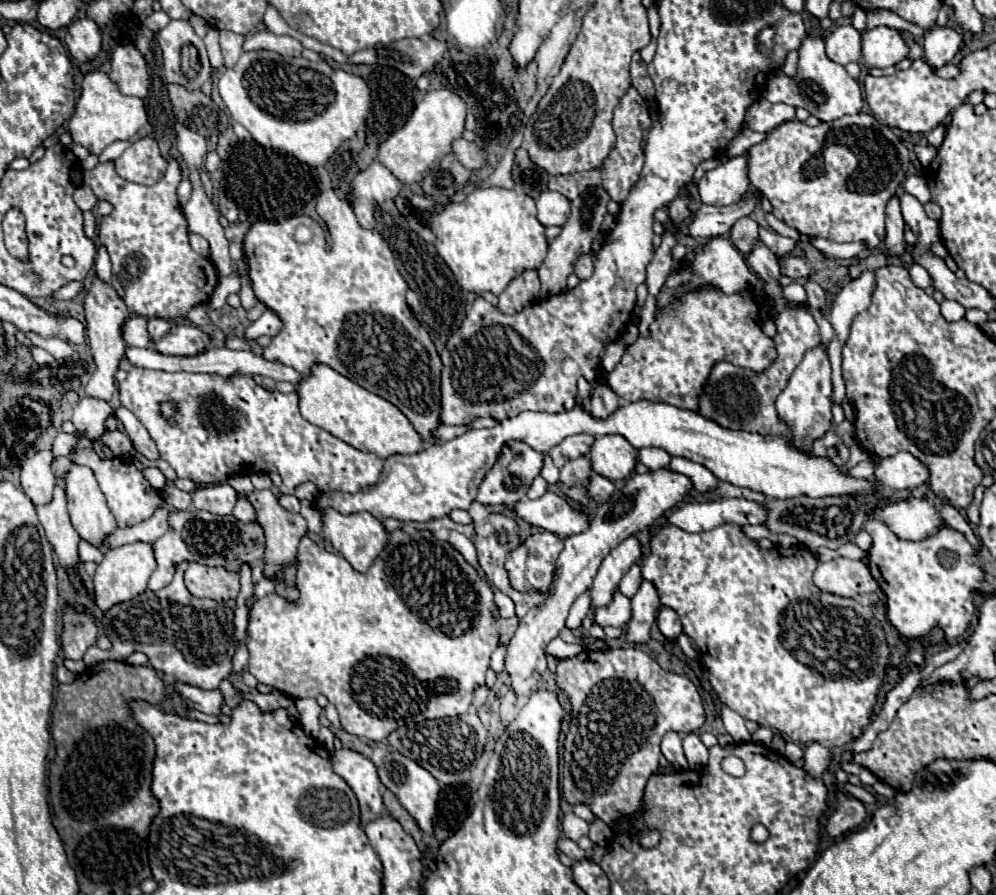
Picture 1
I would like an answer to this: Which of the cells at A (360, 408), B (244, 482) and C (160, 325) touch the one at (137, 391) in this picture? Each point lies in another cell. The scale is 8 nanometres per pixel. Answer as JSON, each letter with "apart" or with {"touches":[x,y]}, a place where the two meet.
{"A":{"touches":[331,433]},"B":{"touches":[236,474]},"C":"apart"}

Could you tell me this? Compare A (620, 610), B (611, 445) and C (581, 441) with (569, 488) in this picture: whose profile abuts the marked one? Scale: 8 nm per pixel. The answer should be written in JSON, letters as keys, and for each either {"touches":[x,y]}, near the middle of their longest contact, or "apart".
{"A":"apart","B":{"touches":[590,463]},"C":{"touches":[573,460]}}

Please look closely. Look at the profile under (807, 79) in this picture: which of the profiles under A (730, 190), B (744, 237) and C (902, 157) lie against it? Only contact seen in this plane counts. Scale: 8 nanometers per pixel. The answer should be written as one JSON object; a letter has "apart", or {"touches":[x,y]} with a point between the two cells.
{"A":"apart","B":"apart","C":{"touches":[841,117]}}

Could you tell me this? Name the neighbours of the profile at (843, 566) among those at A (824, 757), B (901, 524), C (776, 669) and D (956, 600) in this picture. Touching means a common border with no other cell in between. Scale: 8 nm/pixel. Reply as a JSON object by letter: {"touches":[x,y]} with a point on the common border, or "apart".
{"A":"apart","B":"apart","C":{"touches":[827,592]},"D":{"touches":[874,578]}}

